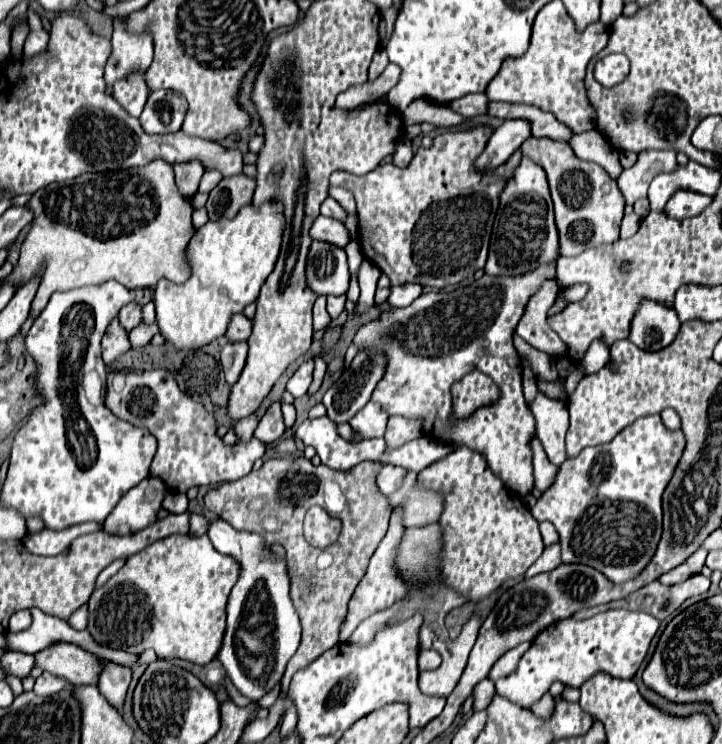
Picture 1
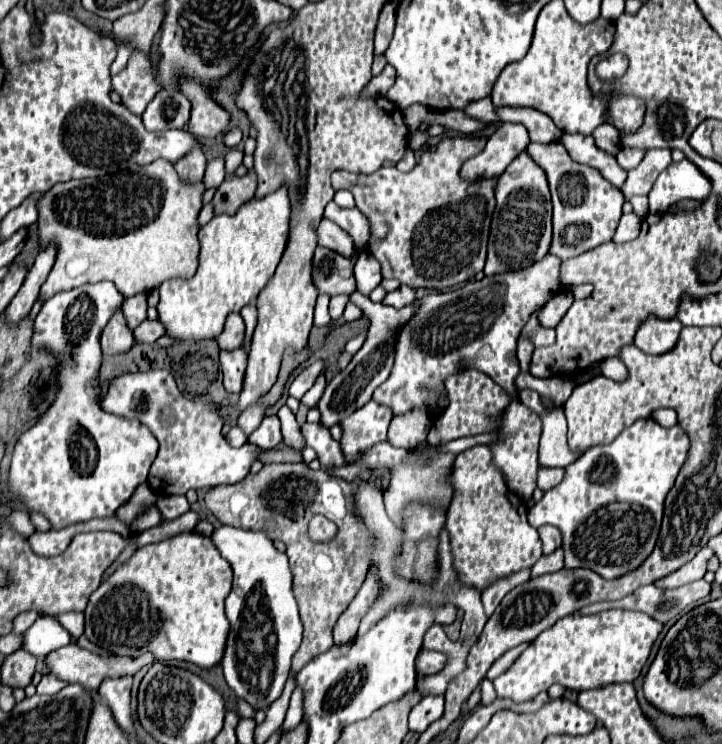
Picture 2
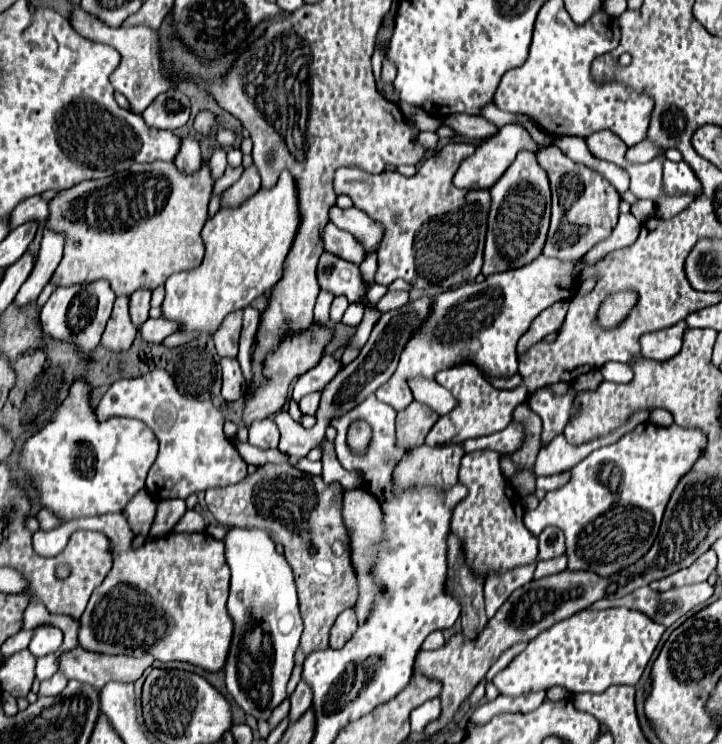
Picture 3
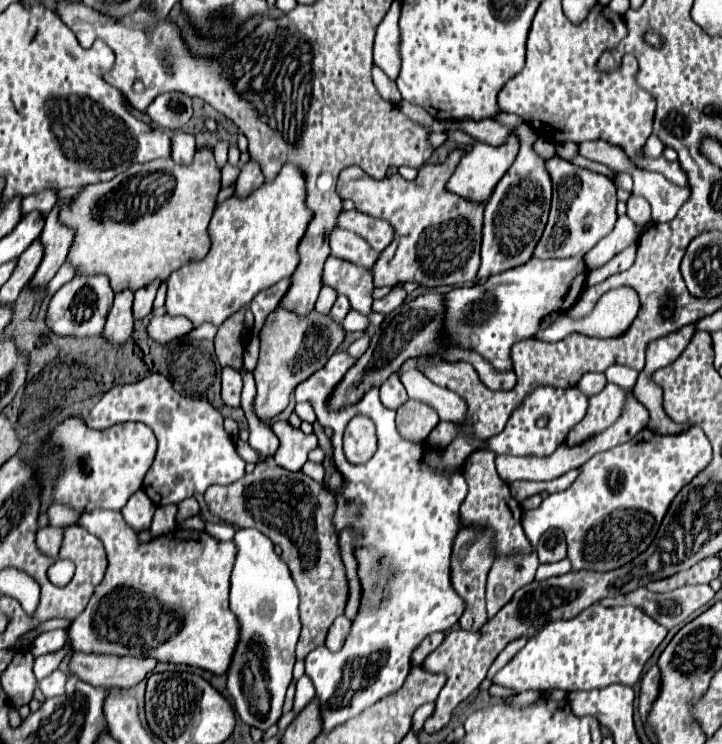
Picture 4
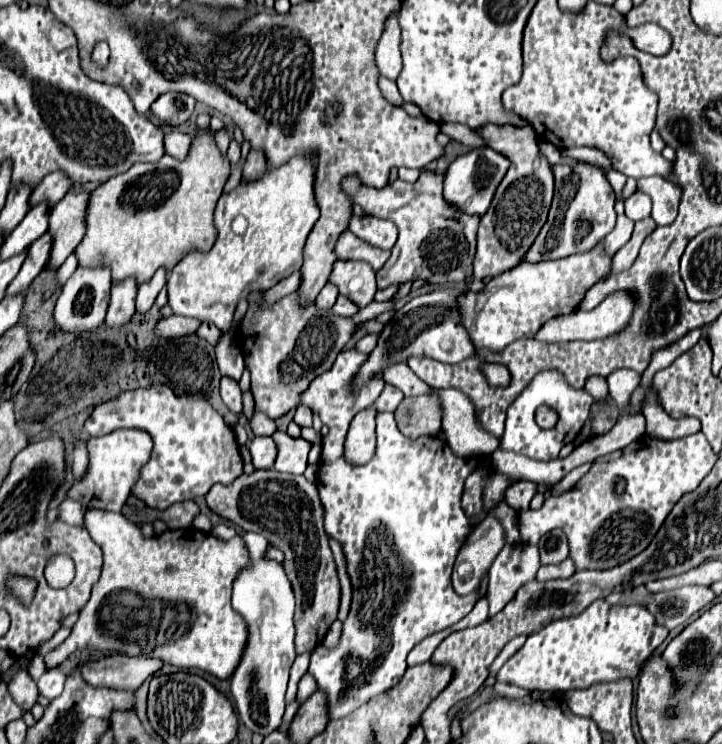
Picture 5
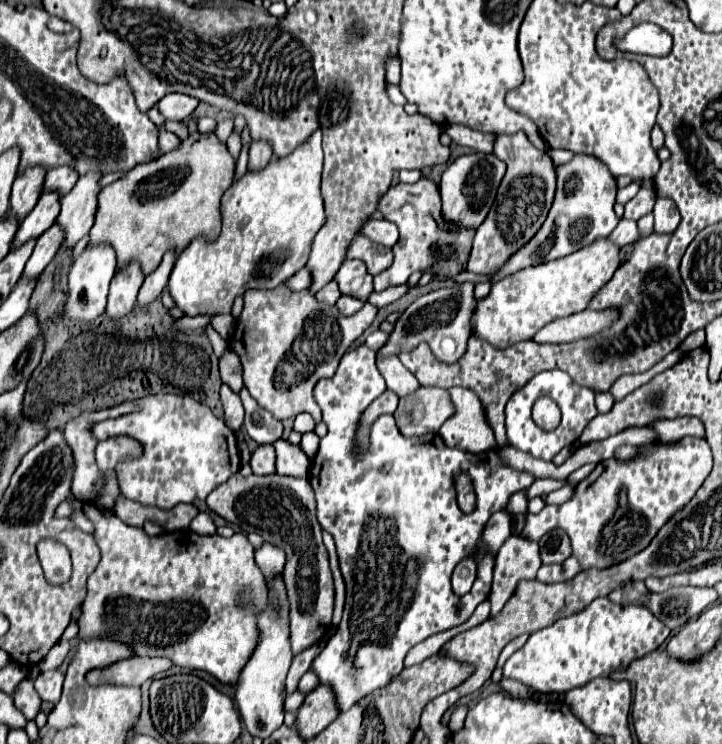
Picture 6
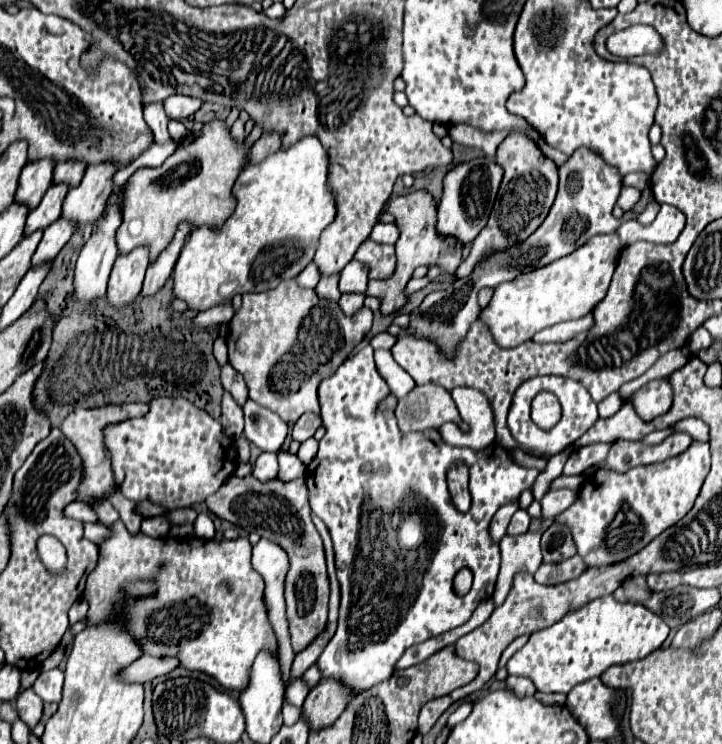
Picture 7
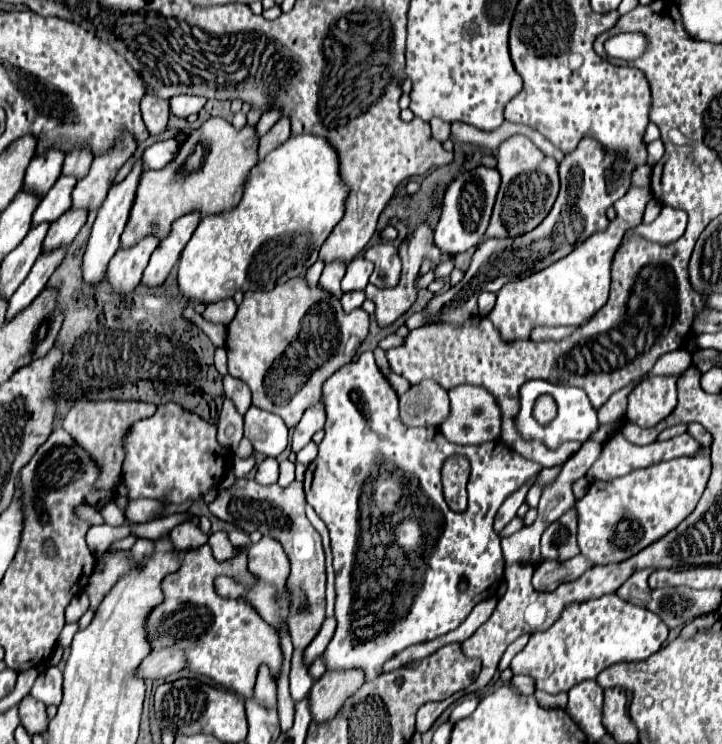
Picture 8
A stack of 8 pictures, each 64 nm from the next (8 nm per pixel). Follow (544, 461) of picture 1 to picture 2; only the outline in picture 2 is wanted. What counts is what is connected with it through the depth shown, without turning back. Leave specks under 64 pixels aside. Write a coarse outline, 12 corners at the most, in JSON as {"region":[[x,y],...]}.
{"region":[[540,468],[537,487],[544,492],[562,482],[562,468]]}

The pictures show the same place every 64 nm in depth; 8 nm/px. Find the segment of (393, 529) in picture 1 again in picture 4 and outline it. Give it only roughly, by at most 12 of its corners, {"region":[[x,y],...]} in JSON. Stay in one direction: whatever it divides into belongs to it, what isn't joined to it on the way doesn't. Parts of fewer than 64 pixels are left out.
{"region":[[338,616],[328,630],[326,648],[342,648],[350,630],[350,620]]}

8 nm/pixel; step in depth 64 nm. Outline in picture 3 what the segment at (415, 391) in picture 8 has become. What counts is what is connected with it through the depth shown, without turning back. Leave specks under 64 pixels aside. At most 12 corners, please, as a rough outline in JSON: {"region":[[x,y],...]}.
{"region":[[412,402],[396,416],[398,444],[422,446],[440,416]]}

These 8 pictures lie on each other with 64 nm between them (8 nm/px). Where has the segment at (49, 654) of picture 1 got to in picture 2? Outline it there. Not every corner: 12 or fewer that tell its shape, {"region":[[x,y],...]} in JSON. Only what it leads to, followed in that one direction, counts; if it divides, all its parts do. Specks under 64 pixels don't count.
{"region":[[78,644],[44,662],[66,682],[98,690],[106,678],[134,676],[154,656],[98,656]]}

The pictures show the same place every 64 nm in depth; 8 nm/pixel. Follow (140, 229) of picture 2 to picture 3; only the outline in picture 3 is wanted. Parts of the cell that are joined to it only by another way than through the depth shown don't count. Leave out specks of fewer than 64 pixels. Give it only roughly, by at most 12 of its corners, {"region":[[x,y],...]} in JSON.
{"region":[[174,162],[50,200],[52,282],[154,290],[206,250],[214,178]]}

